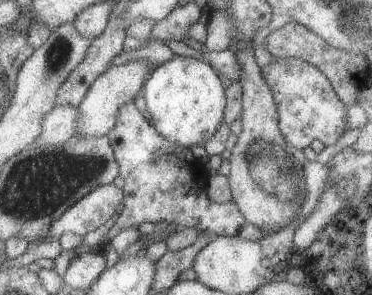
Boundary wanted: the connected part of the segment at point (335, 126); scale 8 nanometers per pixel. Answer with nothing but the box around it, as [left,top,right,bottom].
[260,57,350,150]

